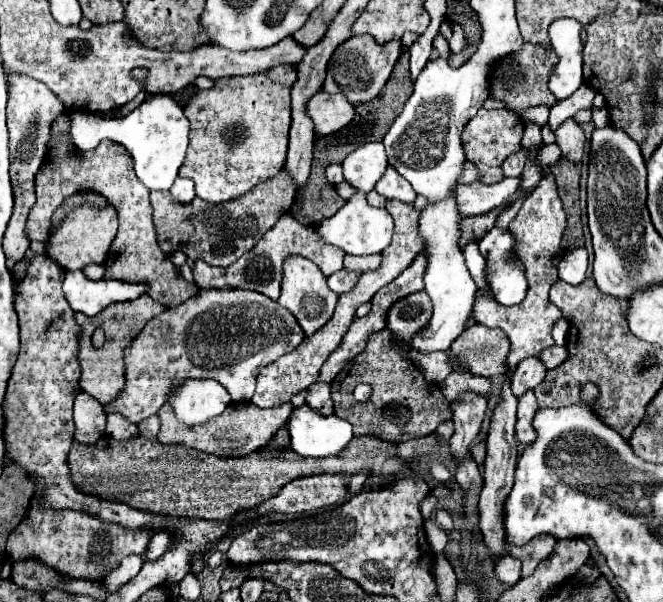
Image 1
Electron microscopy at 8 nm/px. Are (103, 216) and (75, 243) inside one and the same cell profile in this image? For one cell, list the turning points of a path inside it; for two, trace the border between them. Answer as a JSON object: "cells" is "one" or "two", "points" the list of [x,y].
{"cells":"one","points":[[94,236]]}

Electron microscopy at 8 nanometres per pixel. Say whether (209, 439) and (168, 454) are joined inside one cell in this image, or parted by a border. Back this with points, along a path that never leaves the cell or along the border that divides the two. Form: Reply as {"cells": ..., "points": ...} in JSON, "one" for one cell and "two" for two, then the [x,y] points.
{"cells":"two","points":[[157,438],[160,443],[166,445],[183,445],[212,455],[219,455],[223,458],[249,455],[268,446]]}

